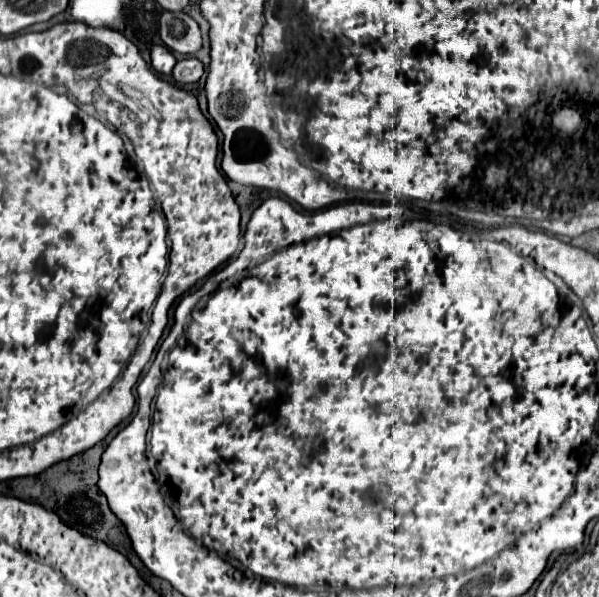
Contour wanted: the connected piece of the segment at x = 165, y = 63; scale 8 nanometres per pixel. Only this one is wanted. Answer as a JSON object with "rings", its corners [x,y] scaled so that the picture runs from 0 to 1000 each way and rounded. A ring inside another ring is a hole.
{"rings":[[[259,75],[259,79],[252,82],[252,109],[255,109],[255,116],[259,116],[262,122],[282,126],[285,116],[292,112],[292,102],[295,102],[295,99],[289,95],[285,85],[279,85],[279,79]]]}

